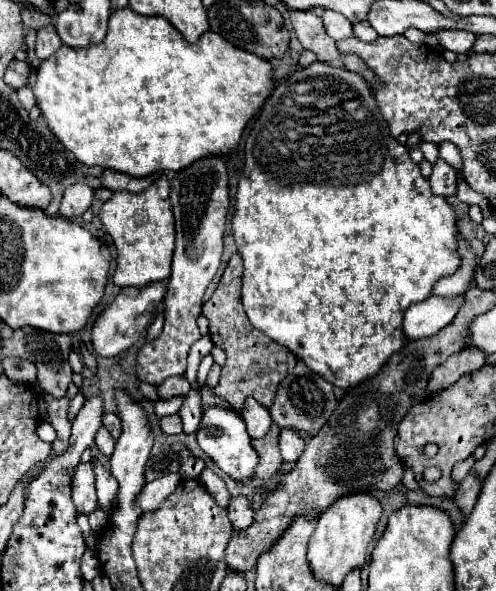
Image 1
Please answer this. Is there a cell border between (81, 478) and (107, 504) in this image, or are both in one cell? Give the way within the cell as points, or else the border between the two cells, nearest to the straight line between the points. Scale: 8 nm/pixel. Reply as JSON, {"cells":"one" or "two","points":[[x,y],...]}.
{"cells":"two","points":[[91,463],[93,464],[93,468],[95,468],[95,484],[97,487],[97,496],[99,499],[99,504]]}

